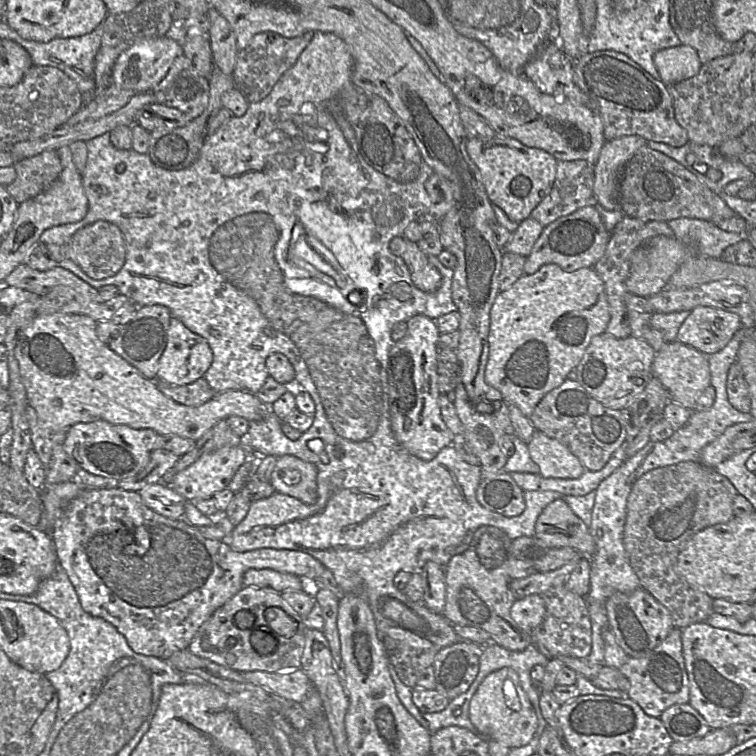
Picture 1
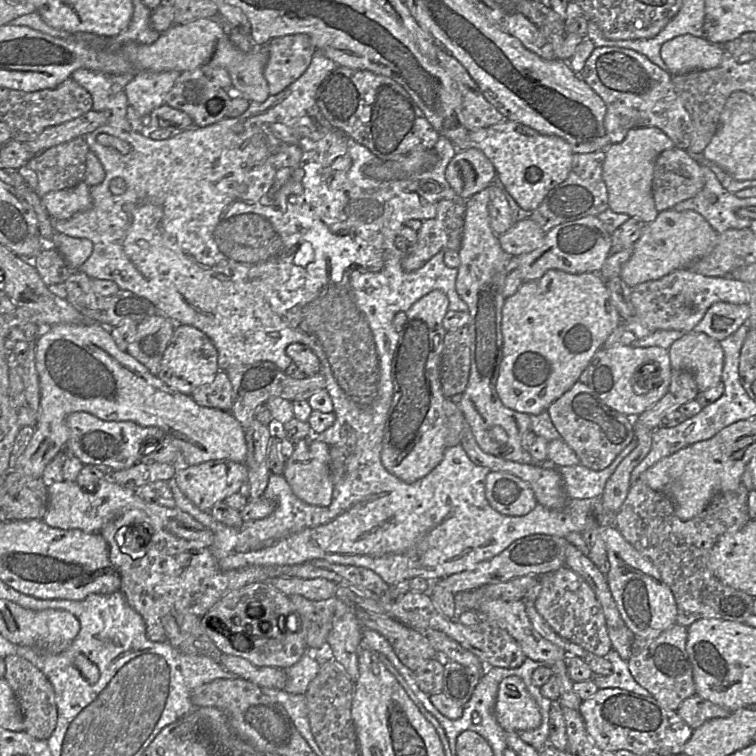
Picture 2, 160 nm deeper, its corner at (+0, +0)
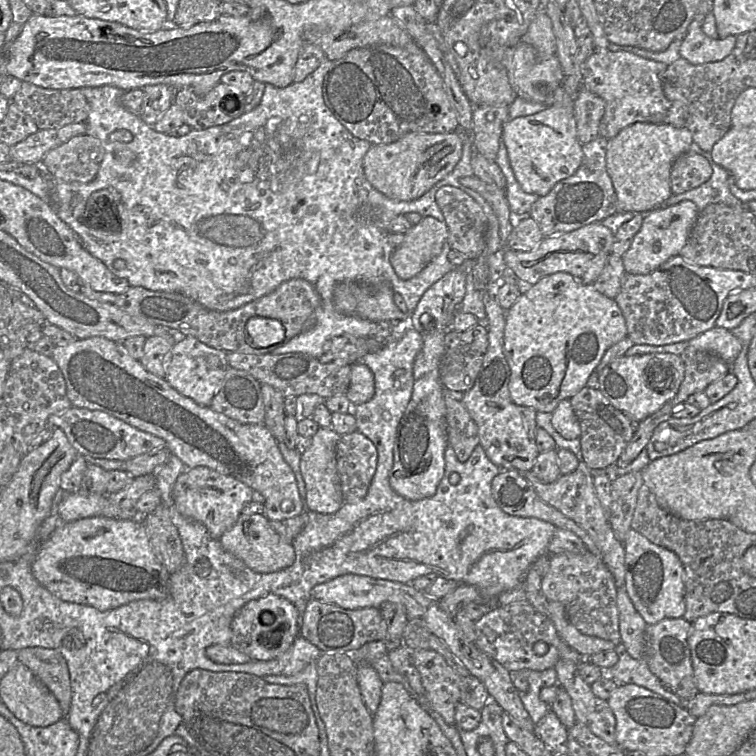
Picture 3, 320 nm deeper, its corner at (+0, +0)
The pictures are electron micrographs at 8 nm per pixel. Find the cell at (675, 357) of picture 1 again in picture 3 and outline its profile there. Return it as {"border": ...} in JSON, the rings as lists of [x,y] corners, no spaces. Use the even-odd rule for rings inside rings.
{"border":[[[716,326],[689,340],[688,346],[716,354],[730,367],[742,349],[741,341],[730,330]]]}

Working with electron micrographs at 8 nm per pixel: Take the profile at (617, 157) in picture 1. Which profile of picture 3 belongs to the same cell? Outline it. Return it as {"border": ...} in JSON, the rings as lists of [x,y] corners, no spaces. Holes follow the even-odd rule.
{"border":[[[636,122],[609,140],[606,168],[617,197],[618,212],[647,214],[661,208],[672,195],[670,172],[674,161],[690,151],[693,138],[686,127]]]}

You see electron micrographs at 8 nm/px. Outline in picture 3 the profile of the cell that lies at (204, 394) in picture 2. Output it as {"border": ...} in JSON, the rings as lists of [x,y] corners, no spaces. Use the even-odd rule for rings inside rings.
{"border":[[[228,368],[209,407],[240,423],[264,424],[261,383],[243,370]]]}

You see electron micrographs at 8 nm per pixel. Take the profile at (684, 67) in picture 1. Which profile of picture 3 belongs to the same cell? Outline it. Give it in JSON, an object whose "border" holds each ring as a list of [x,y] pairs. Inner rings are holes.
{"border":[[[698,13],[689,25],[681,42],[680,57],[694,65],[717,62],[727,57],[735,48],[736,36],[712,39],[701,28],[706,15]]]}

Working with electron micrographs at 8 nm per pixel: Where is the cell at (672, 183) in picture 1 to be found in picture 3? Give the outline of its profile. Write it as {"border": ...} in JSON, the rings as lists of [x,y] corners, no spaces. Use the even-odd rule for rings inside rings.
{"border":[[[692,151],[685,152],[673,163],[670,172],[670,188],[674,195],[695,189],[712,175],[708,160]]]}

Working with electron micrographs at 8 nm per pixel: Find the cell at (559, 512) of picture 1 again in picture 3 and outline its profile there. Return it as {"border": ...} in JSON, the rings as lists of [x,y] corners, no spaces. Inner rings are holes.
{"border":[[[630,529],[623,543],[625,547],[625,586],[635,609],[647,625],[665,618],[681,618],[685,614],[684,567],[672,551],[650,542],[637,531]]]}

